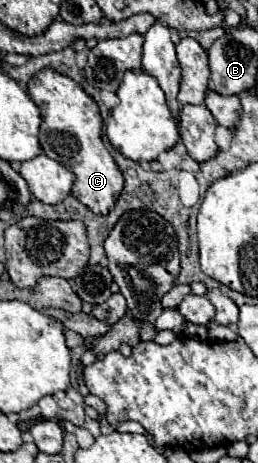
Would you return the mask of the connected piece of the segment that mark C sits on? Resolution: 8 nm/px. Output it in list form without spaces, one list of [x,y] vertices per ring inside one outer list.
[[[54,70],[38,72],[36,82],[40,88],[36,104],[42,112],[40,144],[44,154],[74,172],[76,182],[72,196],[78,202],[88,206],[94,214],[108,214],[124,188],[124,176],[102,142],[102,116],[96,100],[90,98],[78,82]]]

